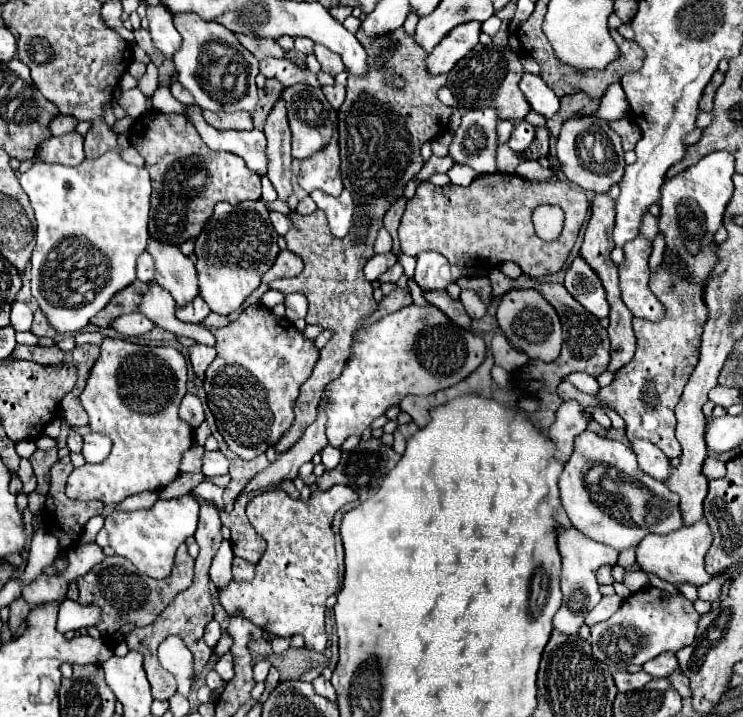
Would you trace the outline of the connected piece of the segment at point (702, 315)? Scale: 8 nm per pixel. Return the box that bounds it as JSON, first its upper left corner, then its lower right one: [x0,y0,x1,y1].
[559,258,707,458]

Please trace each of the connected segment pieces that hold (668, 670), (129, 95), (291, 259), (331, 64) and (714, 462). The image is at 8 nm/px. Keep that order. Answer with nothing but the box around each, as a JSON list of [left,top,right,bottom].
[[643,652,679,678],[119,88,147,118],[261,250,303,284],[313,44,345,76],[703,456,725,480]]

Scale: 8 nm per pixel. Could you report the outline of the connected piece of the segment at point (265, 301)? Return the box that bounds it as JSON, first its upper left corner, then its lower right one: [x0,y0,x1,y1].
[261,290,283,308]

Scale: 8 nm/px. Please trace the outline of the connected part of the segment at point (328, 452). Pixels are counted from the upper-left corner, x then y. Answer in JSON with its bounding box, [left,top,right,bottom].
[321,446,341,470]

